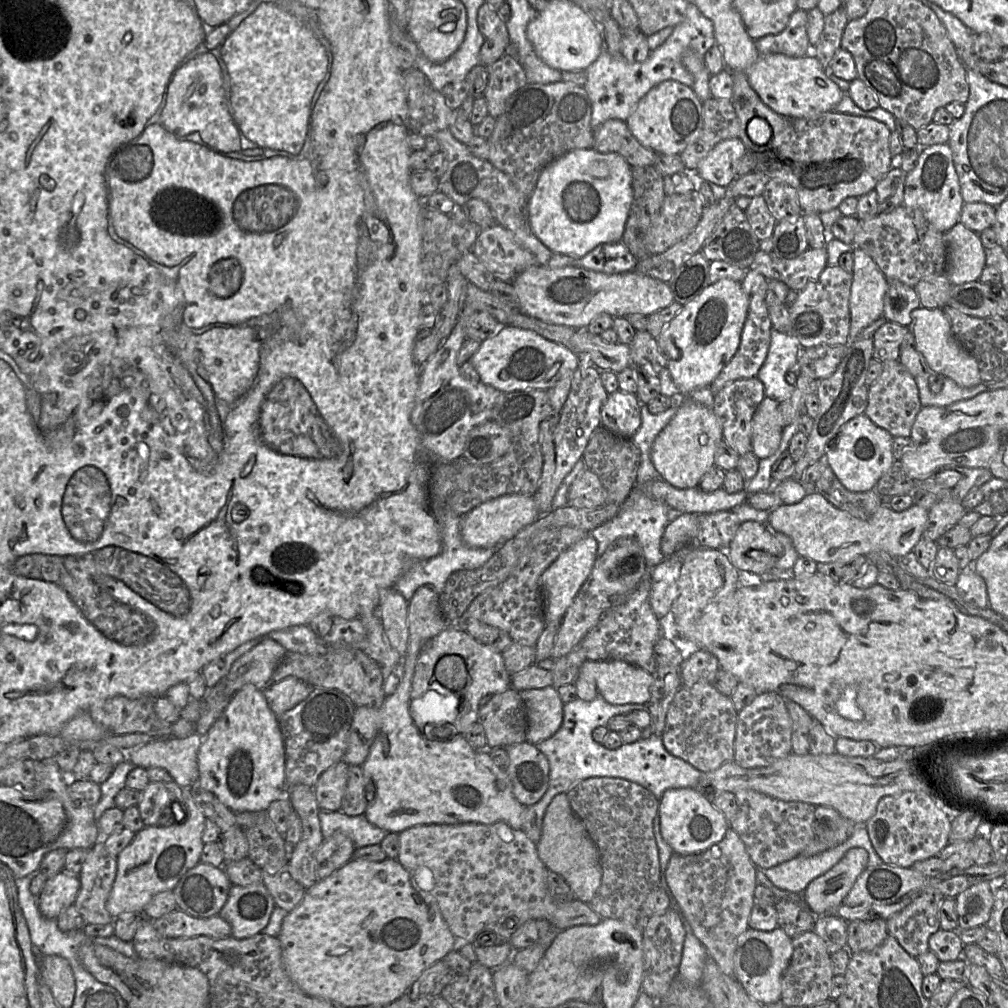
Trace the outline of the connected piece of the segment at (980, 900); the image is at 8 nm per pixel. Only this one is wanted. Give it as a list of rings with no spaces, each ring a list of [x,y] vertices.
[[[988,881],[975,884],[955,897],[958,930],[986,925],[990,919],[994,894]]]

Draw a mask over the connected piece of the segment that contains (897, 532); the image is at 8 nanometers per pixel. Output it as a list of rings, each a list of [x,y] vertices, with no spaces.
[[[809,493],[798,503],[782,504],[769,512],[766,525],[770,530],[790,537],[799,556],[810,558],[817,563],[847,563],[856,556],[867,556],[874,551],[884,551],[896,558],[905,556],[922,538],[927,519],[928,511],[915,504],[902,512],[895,512],[887,504],[883,504],[868,519],[859,519],[834,507],[819,493]]]

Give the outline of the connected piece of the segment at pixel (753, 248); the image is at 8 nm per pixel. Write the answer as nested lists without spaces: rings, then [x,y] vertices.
[[[733,204],[707,238],[701,252],[710,262],[720,260],[750,269],[759,248],[760,241],[746,218],[745,210]]]

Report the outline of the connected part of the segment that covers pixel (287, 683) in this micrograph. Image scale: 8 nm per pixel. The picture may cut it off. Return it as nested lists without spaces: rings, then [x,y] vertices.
[[[290,676],[279,682],[270,683],[263,689],[263,693],[270,709],[279,716],[305,700],[313,688],[315,687]]]

